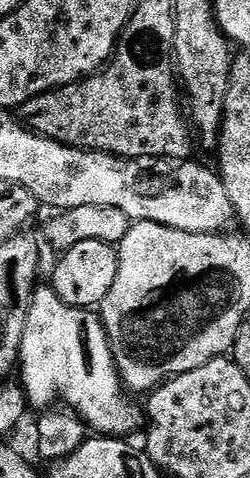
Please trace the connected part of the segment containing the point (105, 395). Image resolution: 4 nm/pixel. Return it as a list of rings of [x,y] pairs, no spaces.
[[[37,285],[32,293],[32,303],[26,316],[26,328],[22,332],[20,357],[18,359],[19,381],[26,395],[29,407],[47,408],[59,399],[63,405],[76,411],[93,431],[104,436],[128,436],[131,430],[142,426],[142,410],[136,407],[126,393],[126,387],[120,380],[120,371],[116,368],[116,360],[112,357],[112,343],[107,337],[84,338],[84,325],[88,318],[83,309],[66,304],[54,291],[51,285]]]

